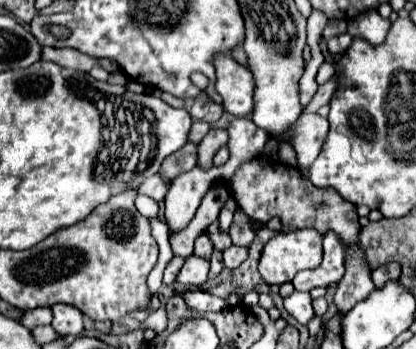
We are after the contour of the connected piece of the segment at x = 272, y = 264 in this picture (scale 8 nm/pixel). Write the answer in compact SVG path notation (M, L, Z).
M313 229L277 233L261 251L259 273L265 283L283 285L291 281L297 271L313 269L321 263L323 235Z

